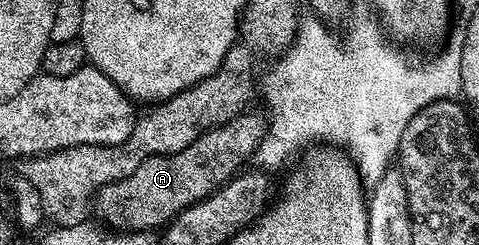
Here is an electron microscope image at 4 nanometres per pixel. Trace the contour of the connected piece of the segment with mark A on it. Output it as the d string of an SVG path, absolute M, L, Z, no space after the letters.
M242 113L236 115L231 121L227 121L221 127L213 127L210 131L205 131L187 149L176 151L170 155L152 155L147 157L137 166L130 175L124 175L121 179L116 179L114 183L103 185L97 190L95 196L95 215L102 224L116 225L121 229L145 229L148 223L168 221L173 216L178 215L183 209L187 209L191 204L205 199L208 195L218 191L221 186L228 183L234 175L238 174L239 168L254 158L257 146L261 144L261 139L265 136L266 120L257 115Z

